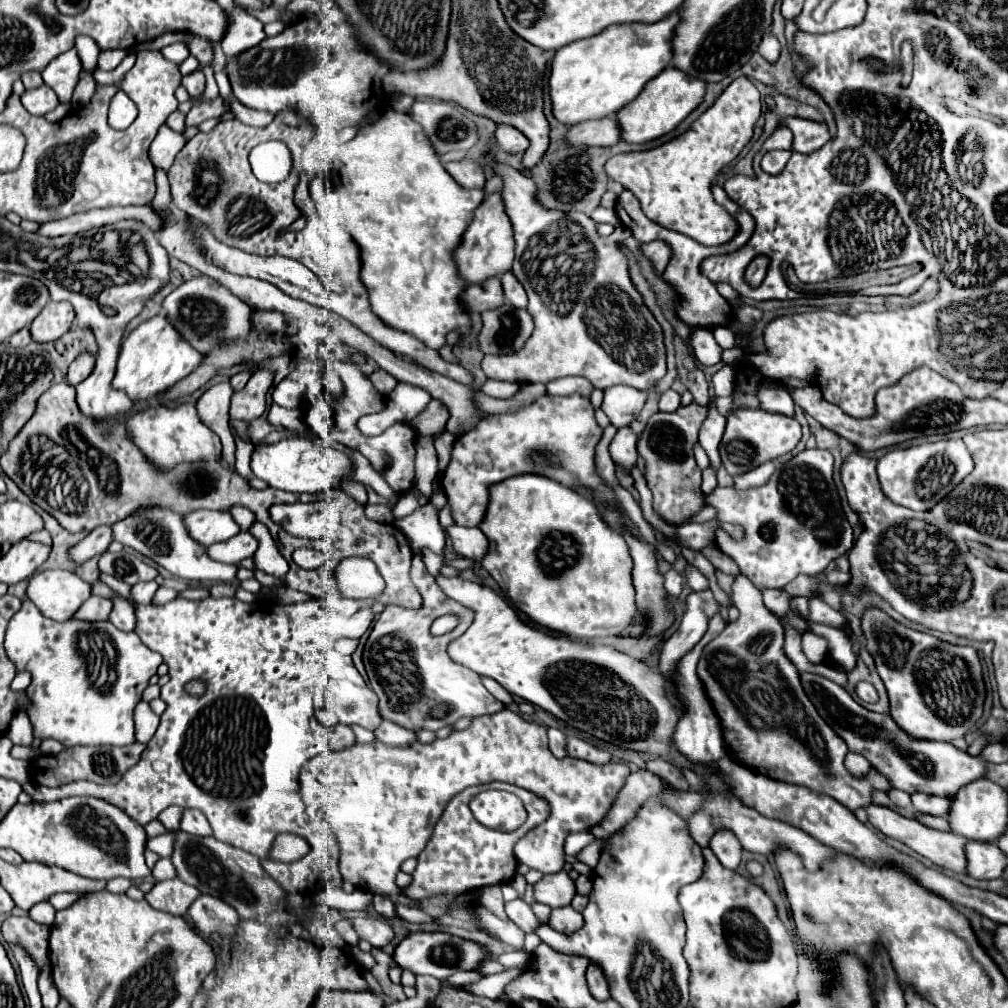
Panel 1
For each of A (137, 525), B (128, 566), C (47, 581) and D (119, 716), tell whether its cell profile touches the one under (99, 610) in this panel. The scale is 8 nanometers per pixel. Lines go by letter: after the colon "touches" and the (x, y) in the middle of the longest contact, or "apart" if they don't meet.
A: apart
B: apart
C: touches (81, 605)
D: touches (89, 620)

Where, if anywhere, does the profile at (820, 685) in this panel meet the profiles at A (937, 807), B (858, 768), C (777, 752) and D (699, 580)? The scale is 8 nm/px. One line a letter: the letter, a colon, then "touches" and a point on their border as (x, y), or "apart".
A: touches (931, 794)
B: touches (861, 755)
C: touches (819, 712)
D: apart

